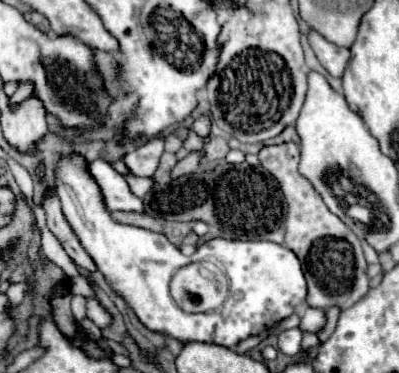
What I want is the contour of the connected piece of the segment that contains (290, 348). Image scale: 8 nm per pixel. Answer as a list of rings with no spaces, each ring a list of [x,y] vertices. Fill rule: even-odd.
[[[287,329],[279,333],[279,351],[285,355],[297,355],[301,351],[301,331]]]

